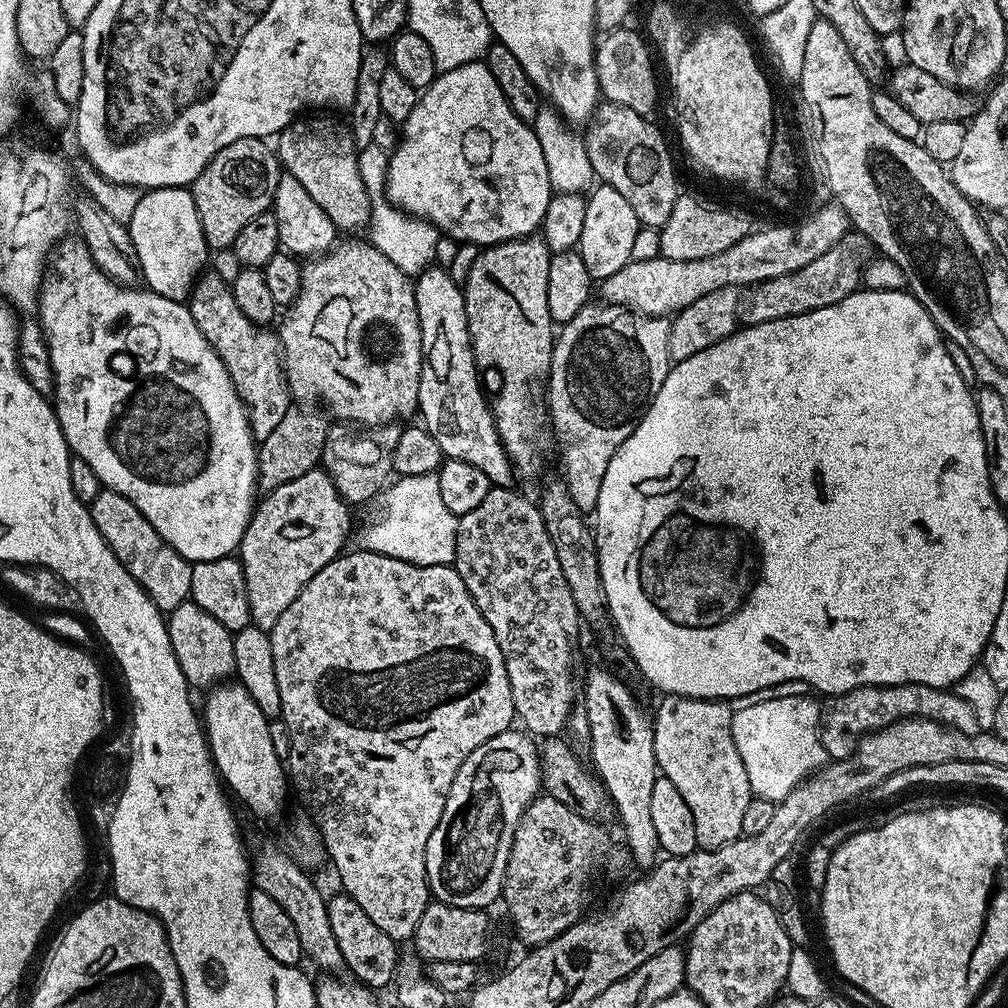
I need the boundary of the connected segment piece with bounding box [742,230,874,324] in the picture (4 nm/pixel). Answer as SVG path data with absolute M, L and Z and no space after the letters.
M852 230L837 245L827 250L820 258L803 266L794 273L773 280L762 281L751 289L752 301L747 301L742 316L748 324L761 324L787 316L806 314L810 310L818 310L822 306L830 306L842 302L851 292L861 287L864 270L874 256L872 241L861 232Z

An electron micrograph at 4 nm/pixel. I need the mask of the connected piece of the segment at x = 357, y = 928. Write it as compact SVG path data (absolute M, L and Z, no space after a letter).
M347 894L327 897L328 917L330 918L330 930L334 930L334 938L338 942L338 950L342 950L344 968L352 971L357 981L365 988L381 990L393 983L398 976L398 965L401 953L396 952L397 941L390 938L390 934L385 934L383 930L378 930L374 922L364 911L354 898Z

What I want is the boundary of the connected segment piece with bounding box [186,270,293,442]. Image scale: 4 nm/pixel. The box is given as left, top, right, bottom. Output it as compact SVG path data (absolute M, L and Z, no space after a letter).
M211 270L197 279L186 303L198 330L202 330L206 342L210 342L222 366L226 366L230 382L234 382L234 390L248 411L252 436L257 442L266 439L293 403L288 380L284 377L279 335L271 327L250 322L250 318L242 314L242 306L234 300L232 286Z

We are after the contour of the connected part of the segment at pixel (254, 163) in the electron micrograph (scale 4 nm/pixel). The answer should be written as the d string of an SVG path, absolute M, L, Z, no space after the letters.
M244 136L230 146L218 150L204 167L202 174L190 185L194 206L198 206L198 218L209 249L231 249L238 234L258 214L269 211L274 190L282 175L282 165L273 149L268 148L259 136Z

